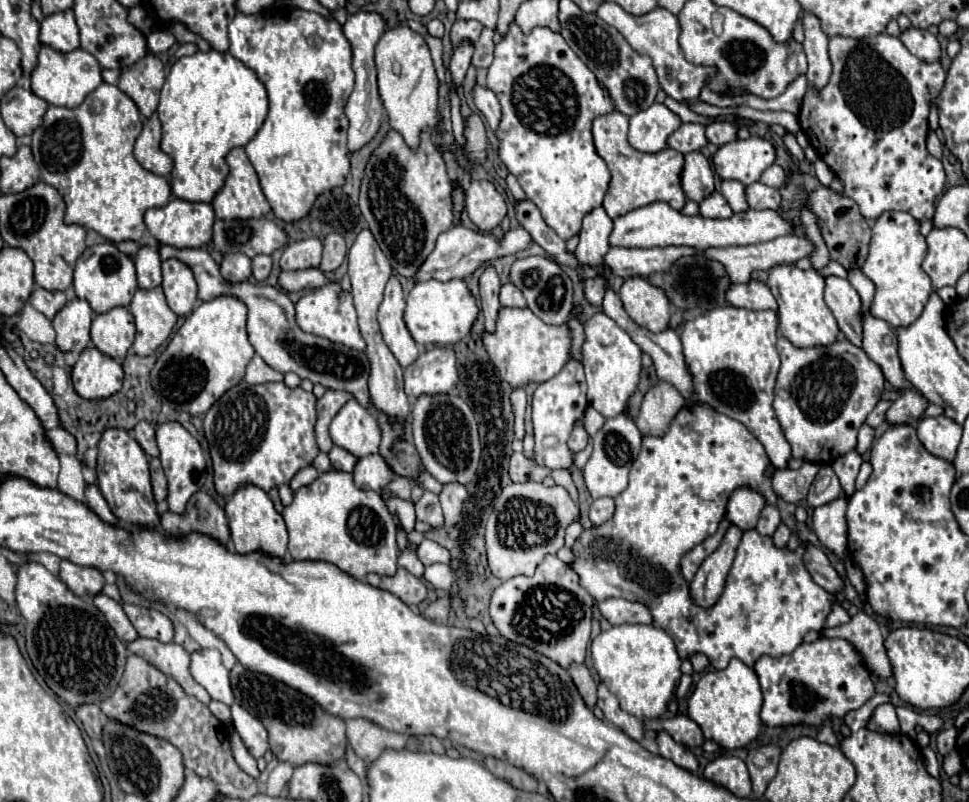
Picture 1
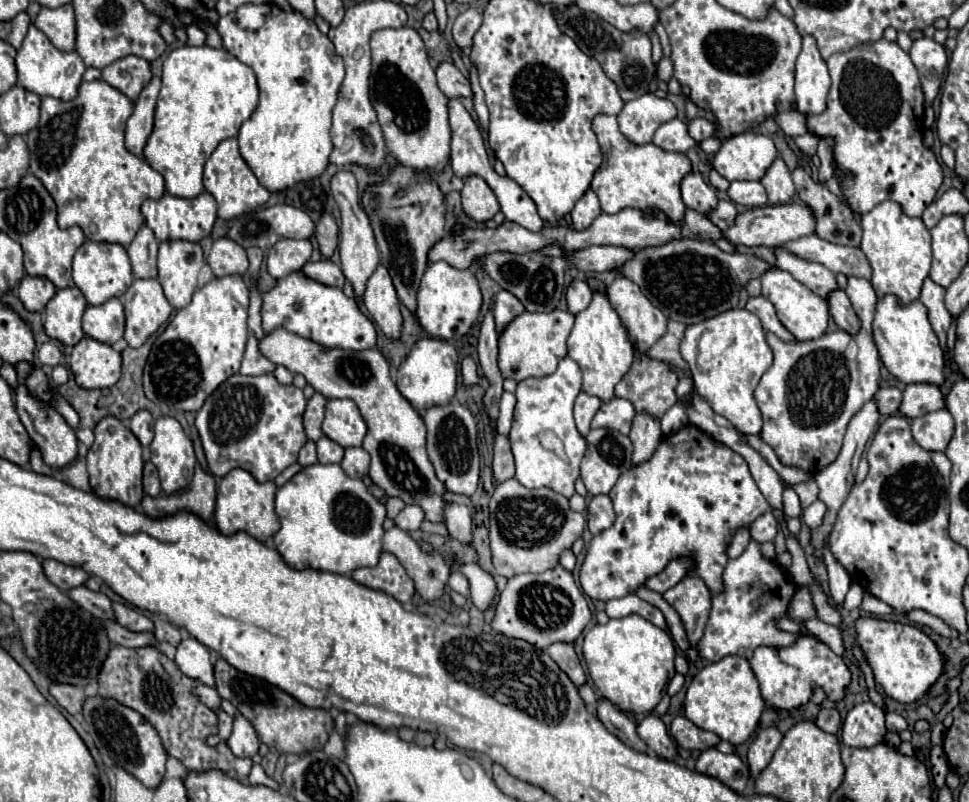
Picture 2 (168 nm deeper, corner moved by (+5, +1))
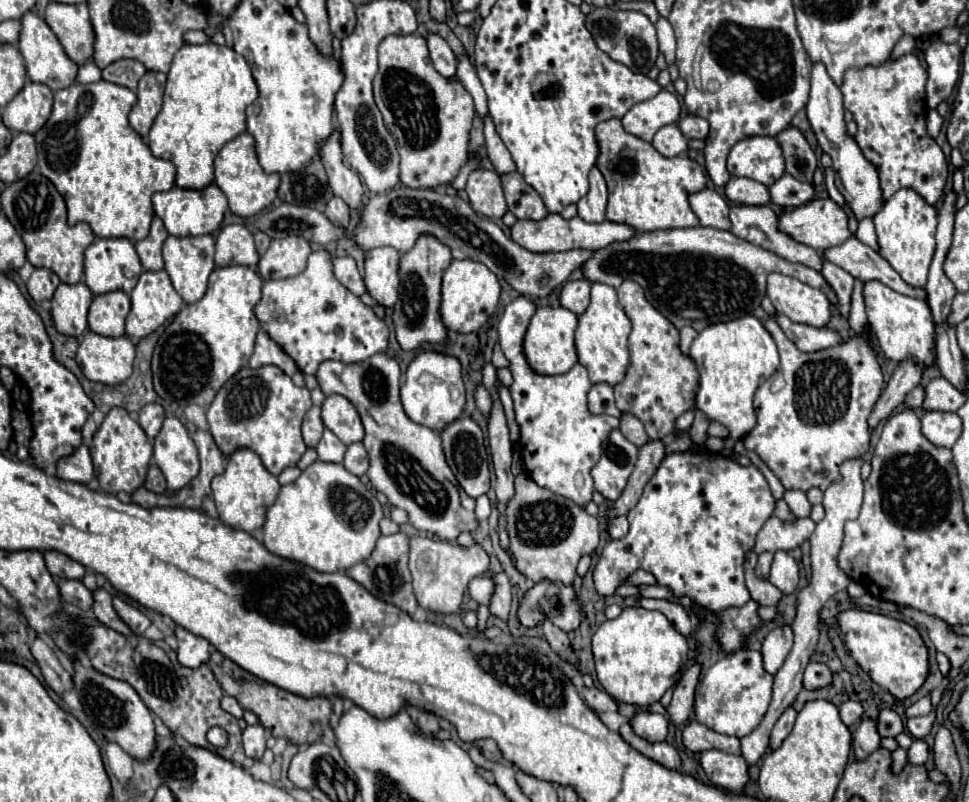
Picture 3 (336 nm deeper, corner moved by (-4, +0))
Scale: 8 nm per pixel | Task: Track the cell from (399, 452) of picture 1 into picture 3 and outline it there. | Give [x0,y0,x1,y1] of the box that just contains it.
[317,352,477,540]

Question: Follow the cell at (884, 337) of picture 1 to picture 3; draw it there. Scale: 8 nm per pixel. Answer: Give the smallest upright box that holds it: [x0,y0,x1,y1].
[821,262,853,318]

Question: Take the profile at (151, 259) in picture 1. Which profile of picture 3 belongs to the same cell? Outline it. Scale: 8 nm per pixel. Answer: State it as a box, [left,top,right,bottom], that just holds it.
[135,218,167,270]

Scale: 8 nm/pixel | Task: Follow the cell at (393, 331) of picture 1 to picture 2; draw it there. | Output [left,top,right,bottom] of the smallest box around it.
[364,265,402,337]

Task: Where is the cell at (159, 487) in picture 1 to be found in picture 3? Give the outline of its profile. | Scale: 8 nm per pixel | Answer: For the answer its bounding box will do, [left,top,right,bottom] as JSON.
[145,464,167,494]

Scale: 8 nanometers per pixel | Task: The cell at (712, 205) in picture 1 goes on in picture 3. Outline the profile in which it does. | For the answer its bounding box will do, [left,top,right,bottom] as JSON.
[729,204,823,272]

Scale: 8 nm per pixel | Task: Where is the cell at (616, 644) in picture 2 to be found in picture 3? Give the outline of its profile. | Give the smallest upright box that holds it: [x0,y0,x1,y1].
[591,608,687,706]

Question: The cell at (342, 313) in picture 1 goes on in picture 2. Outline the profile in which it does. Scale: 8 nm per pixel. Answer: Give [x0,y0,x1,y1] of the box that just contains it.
[260,271,376,351]

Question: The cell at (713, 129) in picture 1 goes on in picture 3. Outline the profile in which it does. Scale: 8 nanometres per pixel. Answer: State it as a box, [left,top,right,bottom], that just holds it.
[677,116,709,138]

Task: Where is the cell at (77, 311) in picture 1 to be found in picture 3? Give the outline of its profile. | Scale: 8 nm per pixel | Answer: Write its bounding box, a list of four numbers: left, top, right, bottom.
[51,284,93,338]

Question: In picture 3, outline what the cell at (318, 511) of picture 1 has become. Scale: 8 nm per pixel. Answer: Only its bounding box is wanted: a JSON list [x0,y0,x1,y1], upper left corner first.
[263,460,383,572]

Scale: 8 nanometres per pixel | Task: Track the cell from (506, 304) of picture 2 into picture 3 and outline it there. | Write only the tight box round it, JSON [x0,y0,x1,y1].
[499,296,619,506]

